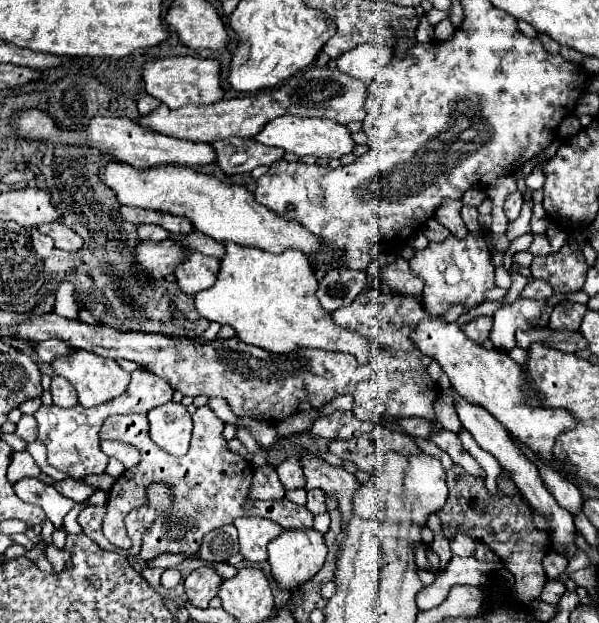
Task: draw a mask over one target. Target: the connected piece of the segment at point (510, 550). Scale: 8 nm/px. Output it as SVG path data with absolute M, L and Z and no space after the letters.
M453 465L447 471L449 499L445 507L437 513L443 523L443 535L451 541L455 533L471 535L471 539L485 543L515 577L515 597L521 603L537 599L543 591L548 578L542 561L551 547L551 539L545 531L537 531L531 519L531 507L523 499L507 499L503 493L489 495L483 479L467 475L459 465Z

